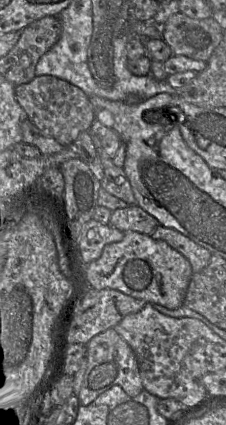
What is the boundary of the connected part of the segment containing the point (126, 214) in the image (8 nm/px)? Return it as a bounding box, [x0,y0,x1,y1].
[109,205,160,235]

